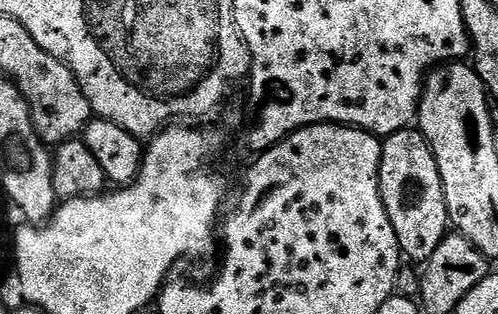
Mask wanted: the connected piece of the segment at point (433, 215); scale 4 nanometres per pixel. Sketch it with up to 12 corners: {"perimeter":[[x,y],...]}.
{"perimeter":[[415,127],[382,142],[379,190],[400,254],[449,233],[437,159]]}

